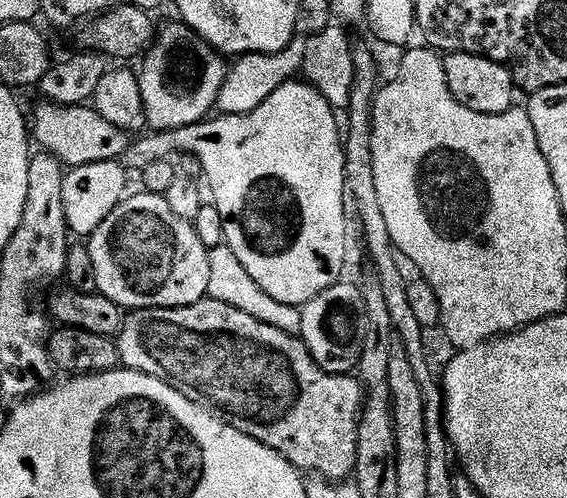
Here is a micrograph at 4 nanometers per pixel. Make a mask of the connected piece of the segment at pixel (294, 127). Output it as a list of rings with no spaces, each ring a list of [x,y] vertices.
[[[289,81],[281,84],[274,89],[266,101],[252,112],[245,115],[227,115],[221,114],[220,119],[209,117],[203,123],[195,123],[189,127],[179,127],[173,131],[160,133],[148,133],[145,139],[129,142],[126,153],[119,157],[119,164],[129,173],[141,173],[152,162],[158,162],[165,158],[164,139],[168,142],[168,147],[175,153],[193,155],[201,162],[203,178],[208,181],[208,187],[212,190],[211,206],[216,208],[217,213],[223,218],[222,229],[224,230],[224,243],[234,253],[234,257],[242,263],[242,269],[254,279],[261,289],[274,301],[282,305],[301,308],[304,304],[309,303],[318,293],[330,289],[341,278],[344,271],[344,258],[348,255],[348,223],[344,220],[346,206],[343,197],[343,179],[344,179],[344,144],[342,142],[342,127],[336,124],[337,112],[334,108],[311,86],[305,81]]]

